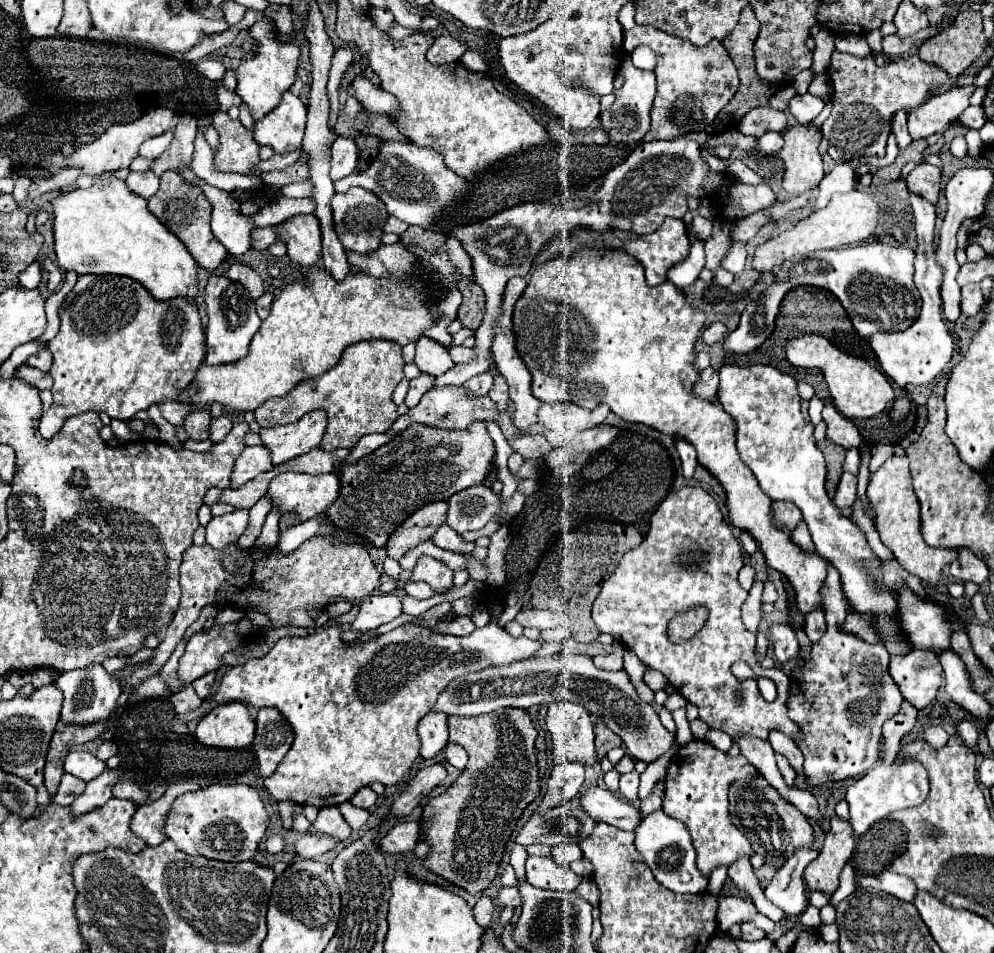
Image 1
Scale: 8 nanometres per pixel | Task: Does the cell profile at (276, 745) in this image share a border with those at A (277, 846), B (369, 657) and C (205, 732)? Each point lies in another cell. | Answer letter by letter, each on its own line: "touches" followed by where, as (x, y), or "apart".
A: apart
B: touches (290, 730)
C: touches (254, 733)

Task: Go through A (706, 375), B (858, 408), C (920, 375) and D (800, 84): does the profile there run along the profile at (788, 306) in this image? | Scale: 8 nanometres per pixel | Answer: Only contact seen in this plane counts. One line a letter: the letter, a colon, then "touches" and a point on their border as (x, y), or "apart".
A: apart
B: touches (835, 347)
C: touches (874, 354)
D: apart

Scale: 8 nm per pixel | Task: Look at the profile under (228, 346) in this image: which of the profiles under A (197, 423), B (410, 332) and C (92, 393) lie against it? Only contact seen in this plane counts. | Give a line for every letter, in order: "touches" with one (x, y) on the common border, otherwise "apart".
A: apart
B: touches (240, 357)
C: touches (204, 344)

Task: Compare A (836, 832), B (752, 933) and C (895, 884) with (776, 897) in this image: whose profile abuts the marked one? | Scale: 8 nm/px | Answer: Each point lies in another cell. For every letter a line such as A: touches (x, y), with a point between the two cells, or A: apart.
A: touches (807, 865)
B: apart
C: apart

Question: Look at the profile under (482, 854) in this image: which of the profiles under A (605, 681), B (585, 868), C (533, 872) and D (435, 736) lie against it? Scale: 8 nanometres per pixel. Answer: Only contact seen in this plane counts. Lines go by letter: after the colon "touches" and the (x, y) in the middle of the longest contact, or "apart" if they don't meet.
A: touches (488, 712)
B: apart
C: apart
D: touches (448, 729)

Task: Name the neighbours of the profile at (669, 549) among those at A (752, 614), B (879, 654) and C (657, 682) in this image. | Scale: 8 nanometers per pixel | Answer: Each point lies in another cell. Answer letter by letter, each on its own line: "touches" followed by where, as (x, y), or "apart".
A: touches (741, 617)
B: touches (789, 714)
C: touches (661, 673)

